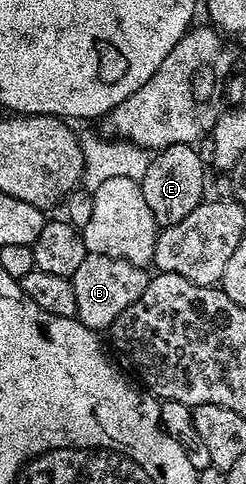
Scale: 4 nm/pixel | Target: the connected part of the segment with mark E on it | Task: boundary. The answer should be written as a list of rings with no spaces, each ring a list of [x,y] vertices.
[[[172,144],[168,148],[157,151],[148,164],[148,172],[144,172],[141,181],[144,200],[148,200],[148,208],[152,208],[152,216],[158,221],[159,227],[165,228],[172,224],[180,224],[180,220],[184,220],[188,212],[195,210],[204,201],[205,194],[202,193],[206,190],[207,163],[204,158],[204,163],[202,163],[201,156],[194,150],[197,149],[190,144]]]

